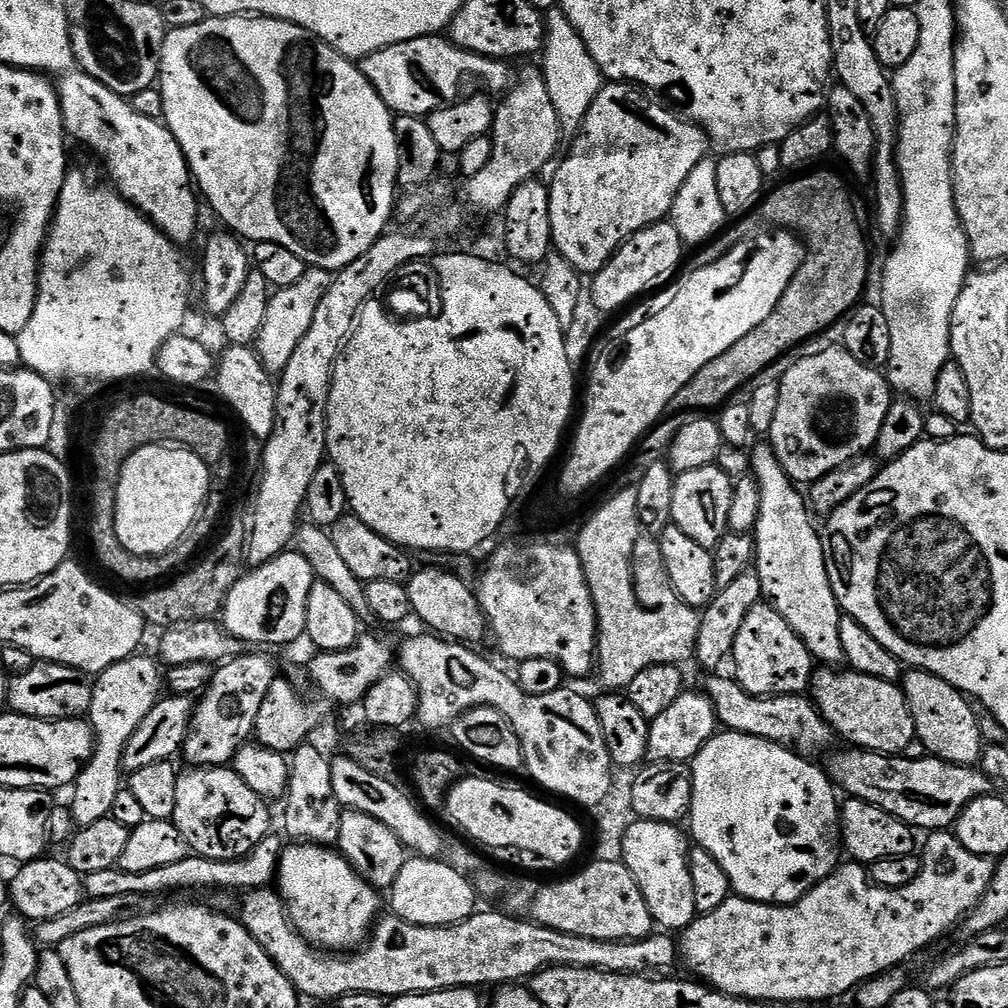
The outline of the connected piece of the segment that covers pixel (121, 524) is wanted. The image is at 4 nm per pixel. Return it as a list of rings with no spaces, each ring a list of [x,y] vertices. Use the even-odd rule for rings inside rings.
[[[168,442],[142,446],[130,454],[116,487],[118,542],[133,556],[167,556],[201,514],[209,483],[209,465],[197,452]]]

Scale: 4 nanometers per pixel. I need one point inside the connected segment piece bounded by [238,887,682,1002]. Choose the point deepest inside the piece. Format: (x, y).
(400, 959)

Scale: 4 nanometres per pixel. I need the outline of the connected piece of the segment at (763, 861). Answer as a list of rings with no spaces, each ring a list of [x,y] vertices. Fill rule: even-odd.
[[[727,730],[717,731],[691,761],[690,836],[699,847],[714,854],[718,866],[726,870],[726,878],[730,878],[735,895],[763,904],[793,904],[835,872],[841,863],[838,792],[827,771],[812,764],[815,763],[811,759],[797,756],[781,744]]]

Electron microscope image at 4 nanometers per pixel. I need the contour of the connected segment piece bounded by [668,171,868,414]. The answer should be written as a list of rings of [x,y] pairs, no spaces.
[[[808,172],[803,174],[796,174],[793,180],[788,180],[785,184],[780,184],[776,189],[769,191],[767,195],[761,199],[760,203],[756,205],[754,213],[755,219],[761,220],[761,225],[764,226],[779,226],[781,229],[794,232],[800,237],[802,241],[803,256],[794,274],[790,286],[786,286],[786,290],[782,294],[782,298],[778,302],[778,306],[774,306],[774,310],[770,314],[770,318],[766,318],[766,322],[762,322],[762,326],[754,326],[754,330],[750,330],[750,334],[746,334],[746,338],[738,338],[738,342],[734,342],[734,346],[730,346],[730,350],[726,350],[726,354],[718,354],[718,358],[714,358],[714,362],[706,362],[706,366],[702,366],[702,370],[698,370],[698,374],[694,374],[694,378],[690,378],[690,382],[686,382],[686,386],[682,386],[682,390],[678,390],[678,394],[674,394],[674,398],[670,398],[668,403],[668,412],[672,414],[681,414],[680,412],[692,412],[688,414],[696,414],[699,408],[713,408],[719,409],[721,406],[729,403],[733,399],[732,396],[739,388],[747,389],[768,367],[777,362],[783,361],[783,356],[787,354],[791,348],[807,345],[808,341],[824,334],[831,324],[839,325],[851,313],[852,309],[861,303],[862,297],[860,295],[864,292],[864,287],[868,284],[868,240],[864,237],[865,225],[855,217],[854,206],[852,205],[854,196],[853,193],[848,193],[848,188],[844,185],[844,180],[836,172]]]

